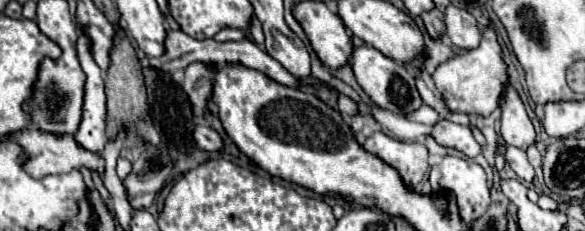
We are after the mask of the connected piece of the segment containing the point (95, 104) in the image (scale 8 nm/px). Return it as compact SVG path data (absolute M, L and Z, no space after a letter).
M79 27L77 57L87 79L83 97L83 119L75 133L75 139L81 147L89 151L101 151L109 141L105 135L105 83L99 65L93 61L93 51L85 27Z

